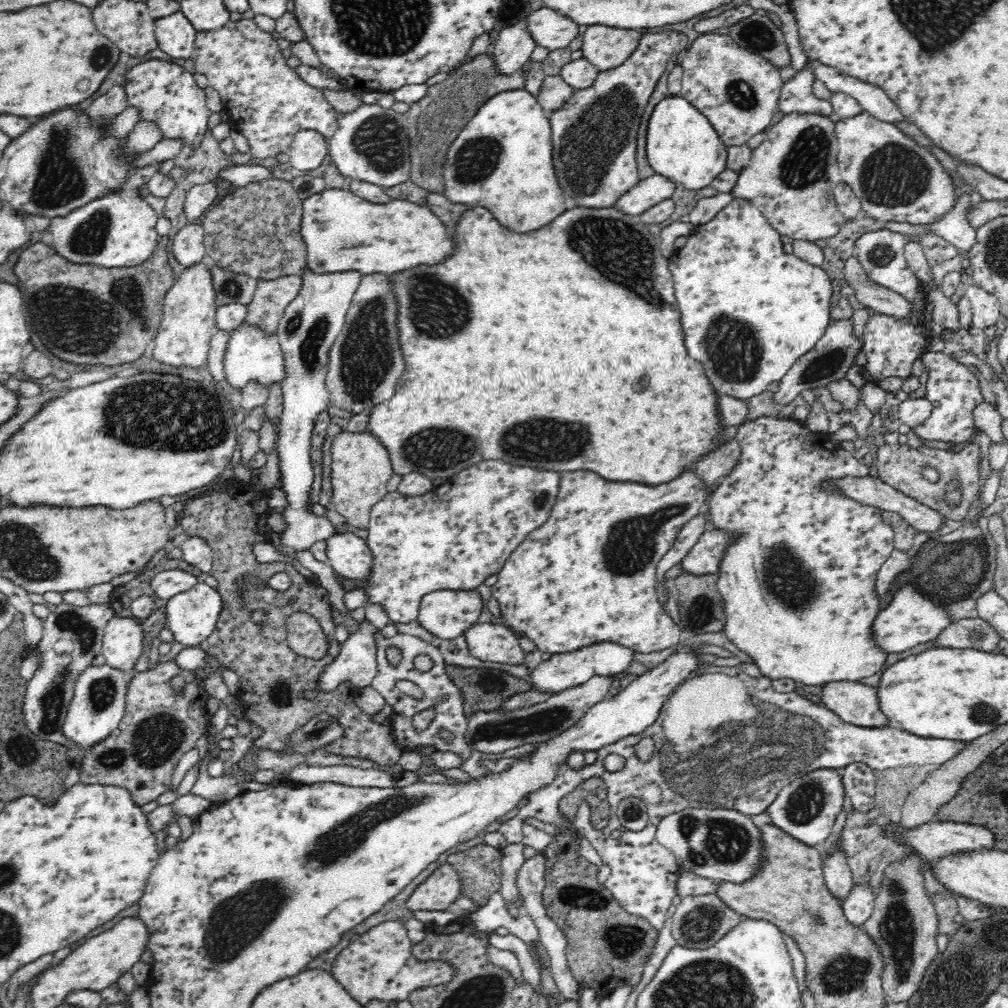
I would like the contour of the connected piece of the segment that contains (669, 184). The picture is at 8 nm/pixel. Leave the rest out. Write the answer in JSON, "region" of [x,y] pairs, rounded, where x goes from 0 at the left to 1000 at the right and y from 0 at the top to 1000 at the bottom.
{"region":[[[649,175],[636,179],[633,185],[622,188],[611,197],[608,205],[623,214],[637,214],[641,208],[651,204],[656,198],[665,196],[669,182],[659,175]]]}

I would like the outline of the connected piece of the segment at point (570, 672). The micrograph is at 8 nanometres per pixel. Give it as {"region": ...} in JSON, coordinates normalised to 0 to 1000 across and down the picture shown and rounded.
{"region":[[[591,639],[567,649],[550,649],[548,653],[535,658],[526,668],[525,680],[533,688],[554,688],[571,680],[579,679],[591,670],[611,670],[621,665],[628,657],[630,647],[613,639]]]}

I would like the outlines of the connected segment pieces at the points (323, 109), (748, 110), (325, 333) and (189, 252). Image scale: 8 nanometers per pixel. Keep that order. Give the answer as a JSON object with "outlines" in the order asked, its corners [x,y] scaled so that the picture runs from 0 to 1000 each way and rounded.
{"outlines":[[[[252,19],[226,21],[224,26],[212,31],[197,32],[194,48],[190,52],[190,62],[194,70],[203,73],[207,85],[217,91],[221,107],[226,111],[228,125],[236,128],[246,139],[246,151],[253,159],[273,160],[280,153],[287,153],[291,135],[297,129],[314,129],[326,140],[335,127],[335,110],[325,102],[316,87],[301,81],[294,70],[284,64],[274,39],[260,31]]],[[[696,32],[682,48],[676,65],[678,77],[674,95],[683,98],[685,102],[690,104],[690,107],[702,114],[702,118],[706,120],[706,124],[712,128],[714,136],[723,146],[740,143],[745,135],[759,130],[764,123],[778,87],[775,71],[764,61],[733,47],[722,35]]],[[[310,265],[301,266],[299,273],[299,288],[283,307],[283,312],[275,325],[278,342],[285,350],[288,373],[280,383],[284,409],[281,414],[281,432],[276,438],[278,443],[278,465],[282,469],[284,494],[288,501],[282,506],[282,511],[288,517],[288,526],[278,530],[280,538],[274,542],[282,550],[290,550],[294,546],[308,545],[312,538],[324,536],[333,532],[333,521],[322,512],[307,509],[306,488],[313,477],[309,461],[309,429],[312,417],[326,403],[325,386],[322,382],[322,363],[328,343],[342,321],[345,308],[356,288],[360,272],[357,269],[342,268],[333,270],[313,270]]],[[[189,220],[182,224],[170,239],[170,248],[175,258],[183,264],[205,260],[201,222]]]]}

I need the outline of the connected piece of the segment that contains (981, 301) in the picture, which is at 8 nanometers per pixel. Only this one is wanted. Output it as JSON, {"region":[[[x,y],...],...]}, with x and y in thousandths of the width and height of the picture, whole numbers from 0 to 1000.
{"region":[[[970,283],[959,284],[957,295],[965,307],[964,320],[972,327],[984,325],[995,316],[991,299]]]}

